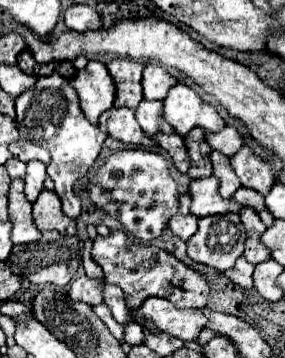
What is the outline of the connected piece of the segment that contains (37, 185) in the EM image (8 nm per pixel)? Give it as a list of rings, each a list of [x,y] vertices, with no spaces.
[[[30,161],[28,163],[28,173],[26,173],[26,189],[24,195],[30,203],[36,201],[36,195],[44,189],[44,179],[46,179],[46,165],[40,161]]]

